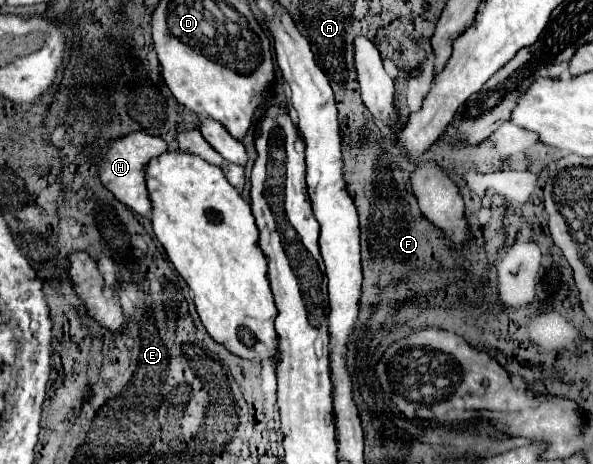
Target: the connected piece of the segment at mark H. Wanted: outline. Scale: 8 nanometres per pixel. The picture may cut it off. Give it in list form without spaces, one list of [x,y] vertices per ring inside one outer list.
[[[130,132],[118,140],[114,140],[110,144],[110,148],[102,150],[100,154],[92,156],[92,162],[98,170],[100,182],[106,190],[110,190],[114,194],[114,198],[118,202],[122,202],[124,206],[128,206],[130,210],[134,210],[136,214],[146,216],[150,212],[150,200],[148,200],[148,192],[146,192],[146,184],[144,184],[144,164],[162,154],[168,148],[168,144],[156,136],[150,136],[146,132]]]

